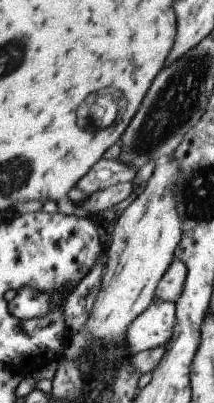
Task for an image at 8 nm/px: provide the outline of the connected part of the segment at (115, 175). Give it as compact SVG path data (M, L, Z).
M104 159L96 162L92 169L76 184L82 192L89 196L121 183L132 183L137 169L128 167L121 161Z

